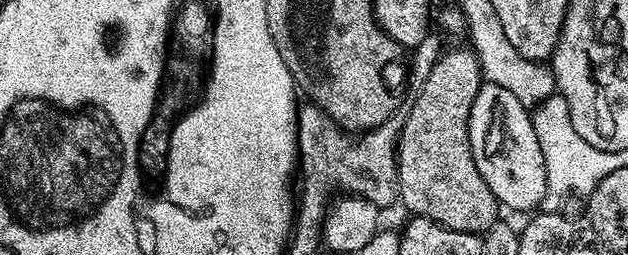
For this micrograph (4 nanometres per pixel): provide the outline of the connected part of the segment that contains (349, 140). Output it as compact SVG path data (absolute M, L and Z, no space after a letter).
M308 102L299 107L298 112L298 170L302 176L302 198L311 199L312 185L318 186L316 203L324 212L328 212L332 197L336 192L348 196L364 198L376 204L380 210L397 203L399 199L397 144L401 135L399 125L386 128L378 133L368 133L357 138L342 130L337 123L331 120L317 105Z

